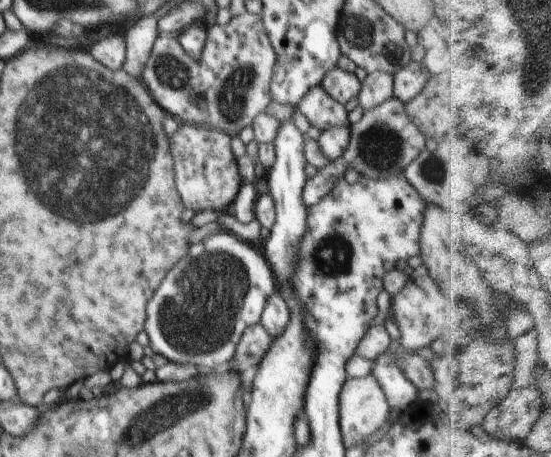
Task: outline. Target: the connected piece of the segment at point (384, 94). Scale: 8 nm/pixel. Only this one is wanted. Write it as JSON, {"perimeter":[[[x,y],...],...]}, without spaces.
{"perimeter":[[[375,71],[361,82],[358,103],[364,110],[374,109],[394,97],[394,77],[390,73]]]}

